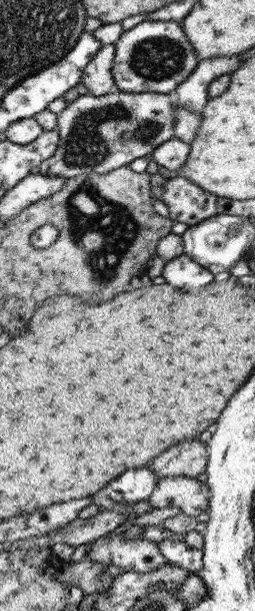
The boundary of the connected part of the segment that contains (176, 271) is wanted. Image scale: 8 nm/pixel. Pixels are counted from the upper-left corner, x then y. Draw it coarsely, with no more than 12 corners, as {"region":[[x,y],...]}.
{"region":[[186,254],[166,262],[168,284],[186,290],[210,284],[214,275]]}

